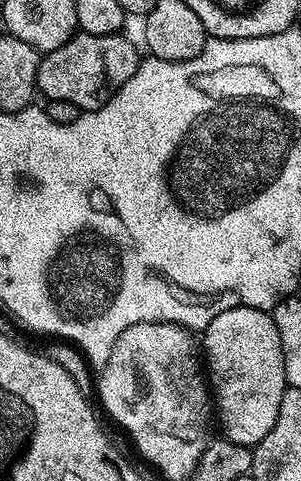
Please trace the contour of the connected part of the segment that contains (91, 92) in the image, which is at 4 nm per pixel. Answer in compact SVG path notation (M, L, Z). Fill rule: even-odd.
M76 33L61 49L46 52L40 58L37 69L37 91L47 99L56 99L59 103L72 103L80 112L96 111L103 107L109 97L133 77L140 65L141 54L126 39L126 34L84 35Z

